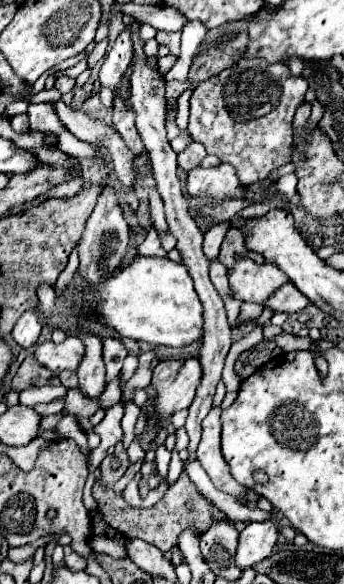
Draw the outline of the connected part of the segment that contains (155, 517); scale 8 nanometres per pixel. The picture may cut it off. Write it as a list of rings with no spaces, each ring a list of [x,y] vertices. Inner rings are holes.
[[[122,441],[116,443],[114,447],[114,455],[106,457],[102,463],[100,463],[100,471],[102,471],[102,481],[98,481],[94,485],[94,497],[104,513],[104,521],[114,527],[118,533],[122,533],[124,537],[128,539],[142,539],[142,541],[148,541],[152,543],[154,547],[158,547],[162,553],[170,551],[174,545],[176,545],[176,539],[178,539],[178,533],[182,533],[182,529],[186,525],[194,525],[194,529],[198,529],[198,533],[204,533],[206,531],[206,525],[210,525],[210,521],[216,521],[218,517],[224,517],[224,513],[220,513],[208,499],[204,499],[198,491],[196,491],[196,485],[188,479],[188,475],[180,475],[180,479],[166,491],[166,495],[160,499],[160,503],[156,503],[154,507],[150,509],[136,509],[132,505],[128,505],[122,495],[114,493],[112,491],[112,485],[114,481],[118,481],[124,471],[128,469],[128,455],[126,455],[126,449],[122,447]],[[114,457],[120,461],[120,467],[118,469],[112,469],[112,461]]]

